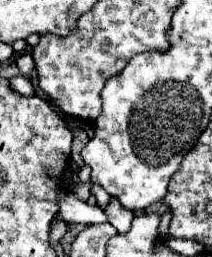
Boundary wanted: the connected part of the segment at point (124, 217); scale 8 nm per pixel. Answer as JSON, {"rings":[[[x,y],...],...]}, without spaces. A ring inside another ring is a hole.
{"rings":[[[117,198],[109,200],[109,204],[103,208],[103,212],[107,214],[109,218],[109,224],[113,224],[119,232],[127,232],[129,226],[131,226],[131,220],[133,220],[133,212],[131,210],[125,210],[121,206],[121,202],[117,202]]]}

